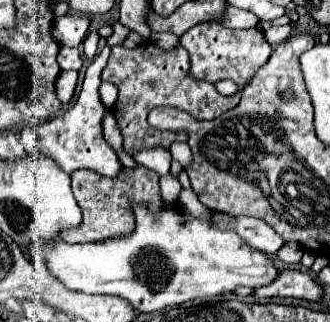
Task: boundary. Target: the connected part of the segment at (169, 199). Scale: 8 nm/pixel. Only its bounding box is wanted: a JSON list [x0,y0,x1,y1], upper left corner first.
[161,175,181,205]

